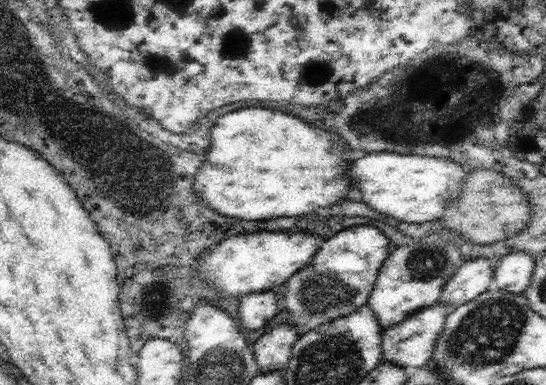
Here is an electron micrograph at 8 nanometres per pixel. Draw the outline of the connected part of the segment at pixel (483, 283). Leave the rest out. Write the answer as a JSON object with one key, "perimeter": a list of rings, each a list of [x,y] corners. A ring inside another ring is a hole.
{"perimeter":[[[485,257],[470,258],[462,262],[462,265],[455,271],[455,274],[445,283],[438,302],[446,306],[447,312],[453,312],[457,307],[478,295],[484,293],[493,281],[494,270]]]}

